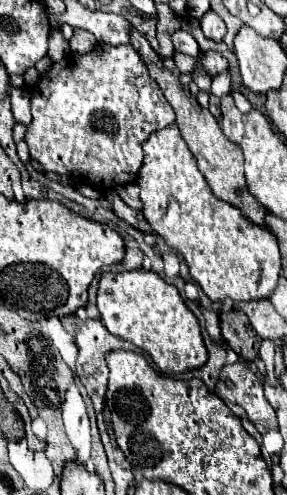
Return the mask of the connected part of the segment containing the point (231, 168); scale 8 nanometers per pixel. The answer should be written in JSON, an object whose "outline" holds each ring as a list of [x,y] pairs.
{"outline":[[[130,27],[128,35],[130,35],[130,45],[136,49],[136,53],[138,53],[140,59],[142,59],[142,63],[148,67],[150,77],[158,83],[158,87],[160,87],[160,91],[164,93],[166,101],[172,105],[172,109],[174,109],[174,113],[176,113],[176,125],[178,125],[184,141],[188,143],[192,155],[196,157],[198,169],[200,169],[202,175],[206,177],[212,193],[214,193],[218,199],[222,199],[222,201],[226,201],[226,203],[232,203],[234,207],[240,207],[240,211],[242,211],[244,215],[248,215],[248,219],[254,221],[256,225],[264,225],[264,213],[266,213],[266,209],[264,209],[264,207],[248,193],[248,189],[246,189],[246,181],[244,181],[244,157],[242,157],[242,153],[240,153],[240,147],[238,147],[238,145],[232,145],[232,143],[224,137],[222,127],[218,125],[218,121],[214,119],[214,115],[212,115],[208,109],[202,109],[202,107],[198,105],[198,101],[190,95],[188,87],[182,85],[182,83],[178,81],[178,77],[174,77],[174,75],[164,67],[162,59],[158,59],[156,51],[148,45],[148,41],[146,41],[134,27]]]}

